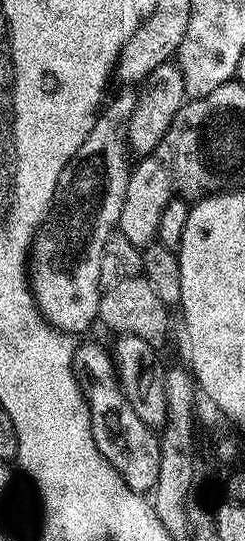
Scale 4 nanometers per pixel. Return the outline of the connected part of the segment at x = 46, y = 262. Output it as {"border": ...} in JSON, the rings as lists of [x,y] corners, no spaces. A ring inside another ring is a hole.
{"border":[[[124,88],[124,91],[112,103],[109,101],[96,115],[96,123],[94,128],[90,128],[90,136],[82,140],[82,148],[78,148],[78,152],[74,152],[66,168],[62,168],[62,176],[58,176],[58,184],[52,197],[52,206],[49,207],[42,224],[36,227],[36,234],[32,237],[30,289],[36,300],[36,306],[51,326],[73,336],[79,336],[83,330],[90,329],[92,321],[94,323],[97,321],[100,312],[102,252],[106,248],[108,238],[117,229],[122,204],[126,200],[130,173],[128,125],[130,116],[134,116],[136,96],[135,89]]]}

